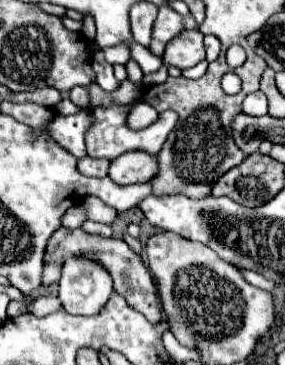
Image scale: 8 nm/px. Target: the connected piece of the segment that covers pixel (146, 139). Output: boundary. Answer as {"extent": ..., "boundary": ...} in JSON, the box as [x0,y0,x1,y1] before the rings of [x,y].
{"extent":[86,105,178,159],"boundary":[[[112,105],[108,109],[94,109],[94,125],[92,129],[86,133],[86,149],[88,149],[88,155],[90,157],[104,157],[104,159],[116,159],[120,157],[122,153],[128,153],[128,151],[144,151],[148,155],[158,155],[158,151],[162,149],[168,133],[172,131],[172,127],[176,125],[178,117],[174,111],[164,111],[160,113],[158,121],[152,123],[148,129],[140,129],[140,131],[132,131],[128,129],[126,125],[126,107],[124,105]]]}

